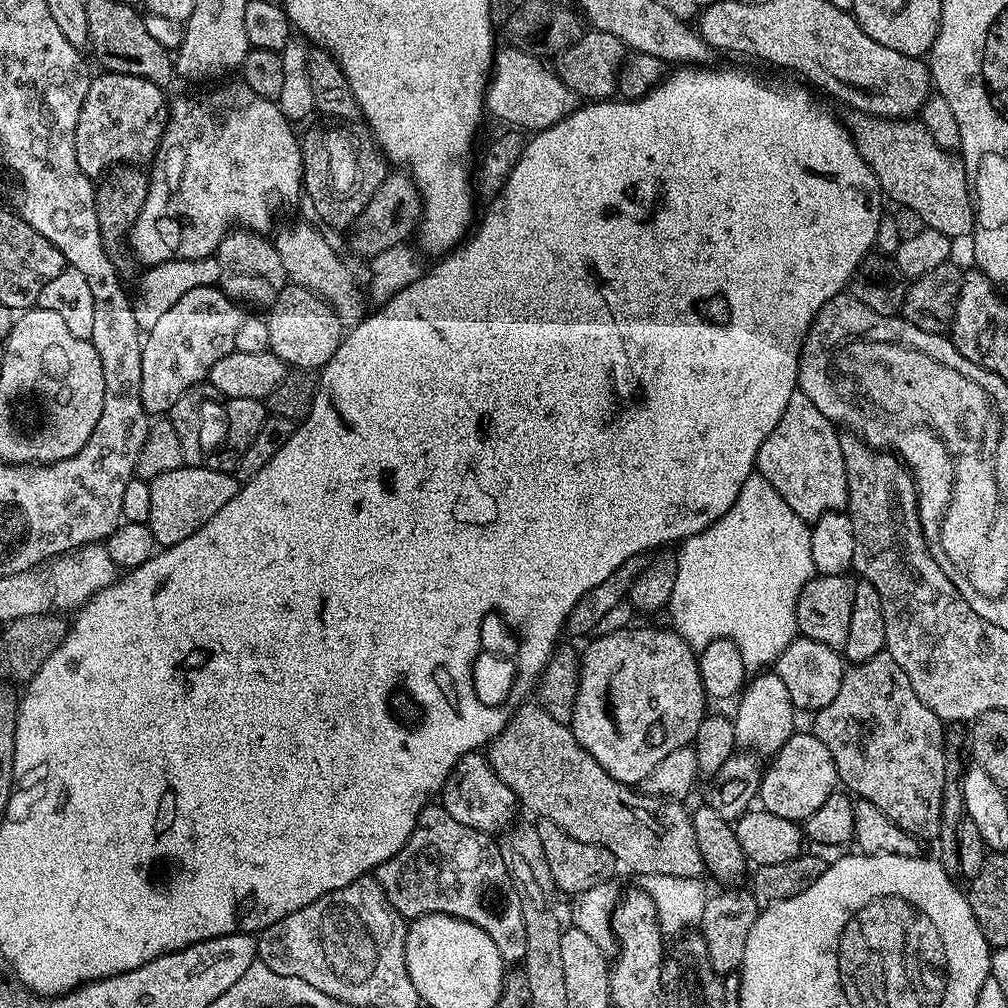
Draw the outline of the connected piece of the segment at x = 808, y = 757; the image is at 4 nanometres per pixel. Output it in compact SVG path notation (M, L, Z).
M793 731L791 738L767 761L760 777L758 795L758 804L763 811L778 814L778 818L790 818L797 822L808 820L810 814L814 814L814 810L818 810L818 806L822 806L822 802L826 802L826 798L830 798L830 794L838 788L836 767L834 758L830 758L830 750L826 750L826 746L822 746L822 742L818 742L818 738L811 731L800 731Z

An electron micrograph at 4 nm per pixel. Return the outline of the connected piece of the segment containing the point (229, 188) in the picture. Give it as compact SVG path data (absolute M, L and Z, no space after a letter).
M237 82L193 96L171 97L167 109L168 123L150 165L146 202L128 234L127 247L141 265L212 256L233 226L267 233L279 212L302 200L304 163L298 132L296 136L293 121L282 114L277 101L262 98L248 84Z

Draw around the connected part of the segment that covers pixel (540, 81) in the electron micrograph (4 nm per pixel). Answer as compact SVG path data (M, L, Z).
M515 46L507 47L501 47L492 62L486 93L487 111L505 120L508 123L505 125L520 130L529 128L532 134L565 120L578 106L576 93L556 76L549 65L548 68L544 65L547 63L540 56Z

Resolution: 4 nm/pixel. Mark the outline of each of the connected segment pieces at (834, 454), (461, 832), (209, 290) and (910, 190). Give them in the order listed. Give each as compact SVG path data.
M799 390L790 394L790 402L786 402L786 410L782 410L782 418L778 418L778 426L774 426L766 442L762 442L756 455L755 471L778 490L794 514L806 521L815 522L827 512L839 512L848 507L846 462L842 458L840 432Z
M429 803L418 814L418 822L402 850L390 857L385 864L376 867L374 878L386 894L394 912L404 918L415 918L426 914L450 914L466 922L474 922L498 946L505 965L519 965L526 958L526 930L522 926L522 910L518 894L512 885L506 862L500 853L501 845L496 844L487 832L479 832L470 826L462 826L455 818L450 818L439 803Z
M198 286L190 290L190 294L182 294L154 326L147 329L143 337L142 350L142 406L150 414L167 414L193 386L207 381L214 362L226 358L226 354L236 351L234 337L238 334L238 326L242 326L246 312L237 301L231 300L218 286Z
M855 110L847 113L846 127L856 143L858 154L872 168L876 180L880 183L881 193L893 200L893 205L909 208L922 218L925 228L933 228L942 234L959 238L967 237L974 228L974 196L970 191L970 177L964 161L955 151L938 146L934 138L925 130L919 119L887 120L881 116L869 116L866 112Z

